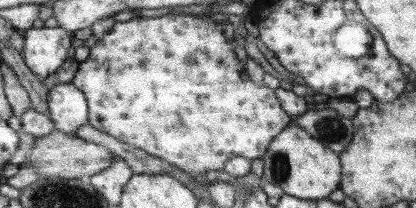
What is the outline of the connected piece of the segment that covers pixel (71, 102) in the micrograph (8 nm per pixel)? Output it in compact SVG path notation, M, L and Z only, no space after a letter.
M55 83L47 95L49 117L55 122L55 129L68 135L90 123L90 106L86 94L78 86L69 83Z

